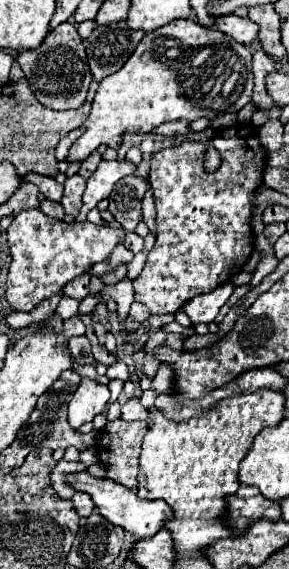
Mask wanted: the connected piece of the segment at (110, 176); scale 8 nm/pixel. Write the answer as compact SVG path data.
M101 160L95 174L87 180L87 188L83 192L83 207L81 212L75 217L77 222L87 221L87 213L91 208L95 208L103 198L107 198L113 190L113 184L117 180L121 180L127 174L135 174L137 172L137 164L125 160Z

